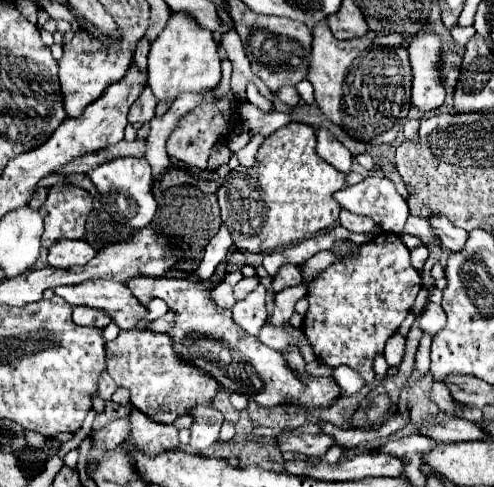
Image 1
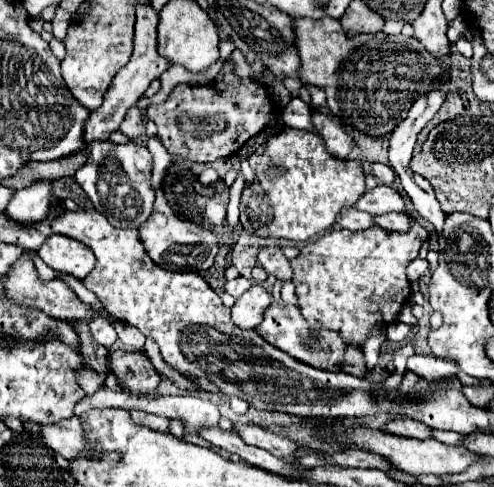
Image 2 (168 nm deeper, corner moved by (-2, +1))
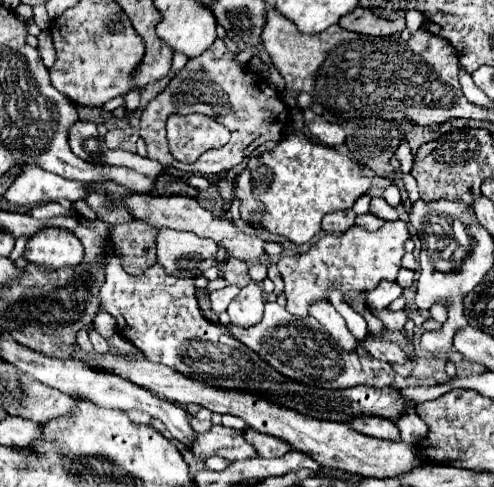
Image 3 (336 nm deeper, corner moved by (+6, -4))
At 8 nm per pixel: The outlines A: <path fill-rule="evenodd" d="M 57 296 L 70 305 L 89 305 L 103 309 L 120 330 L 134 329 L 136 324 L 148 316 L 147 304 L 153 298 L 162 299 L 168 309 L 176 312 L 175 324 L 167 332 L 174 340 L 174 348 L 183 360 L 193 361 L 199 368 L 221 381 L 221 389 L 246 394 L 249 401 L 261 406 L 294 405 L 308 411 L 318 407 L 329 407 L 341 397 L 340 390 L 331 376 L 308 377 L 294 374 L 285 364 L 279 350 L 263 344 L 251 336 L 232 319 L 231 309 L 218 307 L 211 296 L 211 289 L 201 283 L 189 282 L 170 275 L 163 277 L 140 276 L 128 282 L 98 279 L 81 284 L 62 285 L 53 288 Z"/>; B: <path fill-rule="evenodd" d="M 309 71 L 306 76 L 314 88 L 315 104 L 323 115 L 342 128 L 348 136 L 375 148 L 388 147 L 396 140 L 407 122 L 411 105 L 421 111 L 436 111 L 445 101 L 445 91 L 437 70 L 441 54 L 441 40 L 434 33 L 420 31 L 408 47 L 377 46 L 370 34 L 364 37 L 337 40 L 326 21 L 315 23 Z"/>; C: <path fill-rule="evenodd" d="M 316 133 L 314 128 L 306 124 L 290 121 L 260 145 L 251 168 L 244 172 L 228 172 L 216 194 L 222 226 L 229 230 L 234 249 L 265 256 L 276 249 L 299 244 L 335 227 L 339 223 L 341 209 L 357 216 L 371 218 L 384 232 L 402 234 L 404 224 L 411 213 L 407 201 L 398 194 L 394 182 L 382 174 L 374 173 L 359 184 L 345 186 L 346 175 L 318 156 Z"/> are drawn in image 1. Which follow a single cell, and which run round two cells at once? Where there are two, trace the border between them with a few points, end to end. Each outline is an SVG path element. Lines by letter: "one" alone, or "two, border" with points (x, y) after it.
A: two, border (124, 283), (134, 294), (145, 305)
B: two, border (407, 47), (406, 51), (410, 67), (411, 104)
C: two, border (345, 186), (341, 187), (332, 196), (341, 208)

